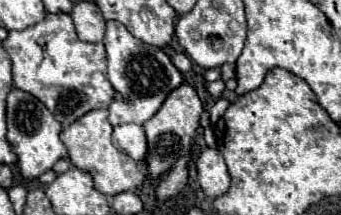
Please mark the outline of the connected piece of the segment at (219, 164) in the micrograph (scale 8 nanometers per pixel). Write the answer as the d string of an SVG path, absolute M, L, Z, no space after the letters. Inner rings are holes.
M205 148L197 158L197 180L203 192L211 198L223 196L231 186L231 176L223 154L213 148Z

